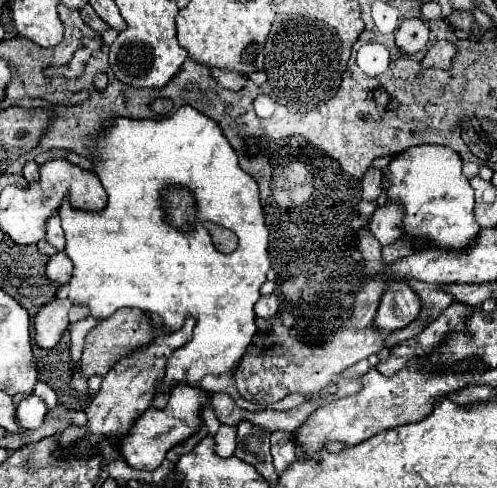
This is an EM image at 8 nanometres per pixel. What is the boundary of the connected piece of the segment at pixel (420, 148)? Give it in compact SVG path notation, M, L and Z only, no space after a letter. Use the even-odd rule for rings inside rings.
M415 145L409 147L401 153L397 153L397 157L393 157L389 161L389 165L385 169L381 169L383 173L383 181L381 181L381 189L387 193L387 201L399 201L405 209L403 213L403 235L411 237L417 245L433 245L437 249L443 251L455 251L455 253L463 253L467 251L481 227L475 223L475 215L473 215L473 189L469 187L467 177L461 171L461 157L449 149L449 147L441 147L441 145Z

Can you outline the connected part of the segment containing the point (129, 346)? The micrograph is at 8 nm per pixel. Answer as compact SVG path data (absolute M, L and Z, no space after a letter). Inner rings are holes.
M119 309L111 317L99 321L99 323L93 317L85 317L71 327L70 361L76 367L81 358L79 371L83 375L83 379L89 379L91 375L105 375L113 367L115 361L129 355L133 349L139 349L139 347L151 343L157 335L161 335L161 331L151 331L149 317L145 313L141 313L139 309ZM83 341L85 341L85 349L83 349ZM81 351L83 351L83 355L81 355Z

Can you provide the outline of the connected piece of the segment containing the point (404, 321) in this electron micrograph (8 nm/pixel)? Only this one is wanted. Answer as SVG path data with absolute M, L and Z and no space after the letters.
M393 283L383 291L371 327L389 333L409 325L413 319L417 319L419 311L421 311L421 303L419 297L411 291L411 287L407 283Z

